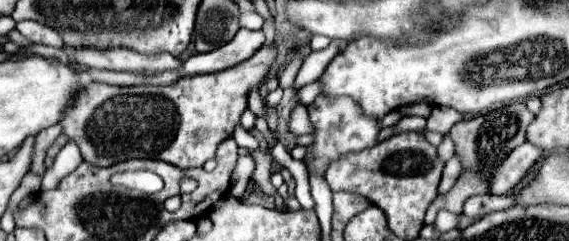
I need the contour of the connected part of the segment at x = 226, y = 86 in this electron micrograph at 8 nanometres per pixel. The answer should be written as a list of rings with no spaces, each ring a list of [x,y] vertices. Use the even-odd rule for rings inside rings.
[[[263,47],[247,61],[209,75],[179,79],[167,87],[135,85],[113,87],[105,83],[83,85],[73,103],[65,109],[61,125],[73,139],[85,161],[109,167],[125,159],[161,159],[181,170],[202,167],[215,155],[215,147],[231,137],[241,113],[247,109],[247,93],[265,79],[275,49]],[[179,117],[179,123],[177,123]]]

